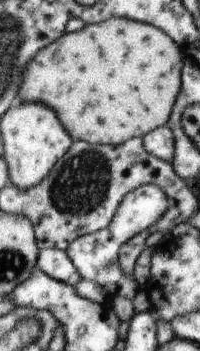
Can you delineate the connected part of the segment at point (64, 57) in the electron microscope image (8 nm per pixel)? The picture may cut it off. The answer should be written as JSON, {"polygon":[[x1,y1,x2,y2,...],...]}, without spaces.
{"polygon":[[113,17,103,23,85,25,75,33,63,33,51,45,39,49,23,69,17,95,21,103,49,107,73,141,115,147,129,139,143,139,149,131,167,125,181,89,183,59,181,49,165,31,149,23]]}

